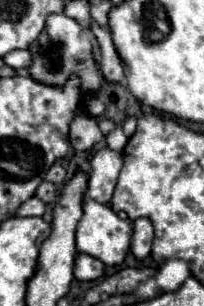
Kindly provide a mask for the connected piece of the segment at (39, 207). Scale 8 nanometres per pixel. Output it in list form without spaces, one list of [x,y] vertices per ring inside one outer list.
[[[37,196],[23,202],[21,208],[17,210],[17,216],[43,216],[43,214],[45,214],[45,202],[41,202]]]

